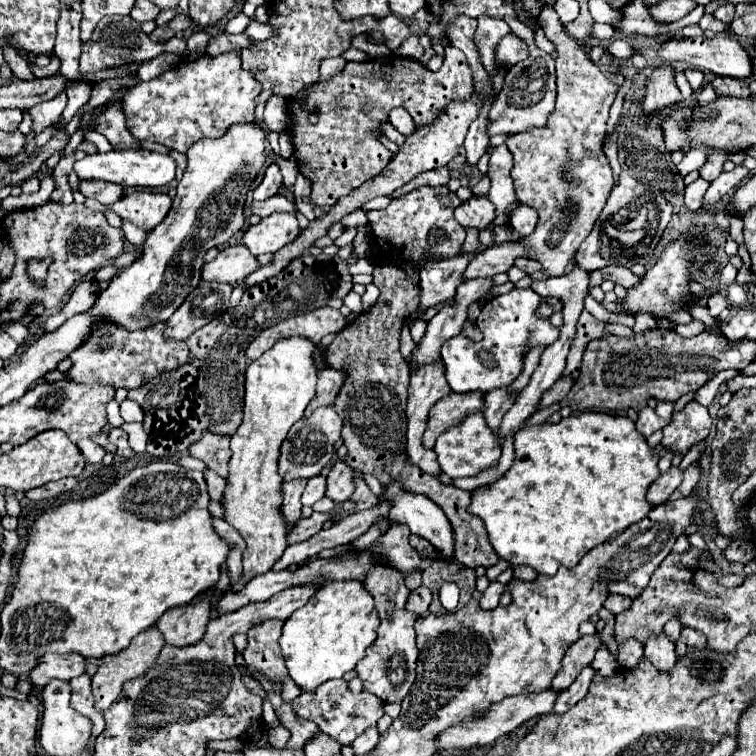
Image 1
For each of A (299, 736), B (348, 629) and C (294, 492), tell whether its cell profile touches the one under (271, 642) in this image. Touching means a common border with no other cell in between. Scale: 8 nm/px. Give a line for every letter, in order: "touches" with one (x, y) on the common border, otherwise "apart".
A: touches (265, 677)
B: touches (280, 649)
C: apart

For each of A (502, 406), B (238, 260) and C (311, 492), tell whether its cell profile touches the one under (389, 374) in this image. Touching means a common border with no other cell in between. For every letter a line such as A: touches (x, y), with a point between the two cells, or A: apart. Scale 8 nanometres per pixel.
A: apart
B: apart
C: apart

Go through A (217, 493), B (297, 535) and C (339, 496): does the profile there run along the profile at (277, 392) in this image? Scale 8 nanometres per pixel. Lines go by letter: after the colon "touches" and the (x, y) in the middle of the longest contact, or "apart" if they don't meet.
A: touches (224, 490)
B: touches (287, 533)
C: apart

